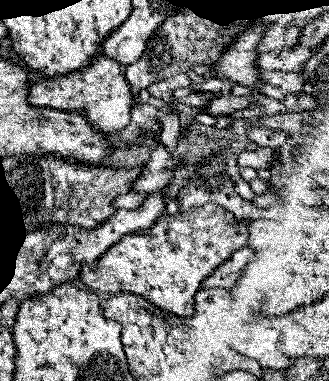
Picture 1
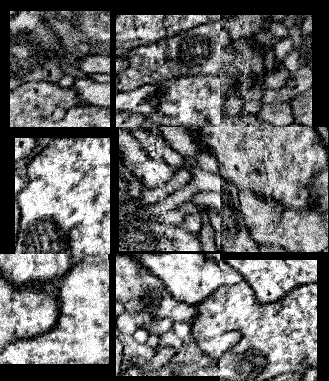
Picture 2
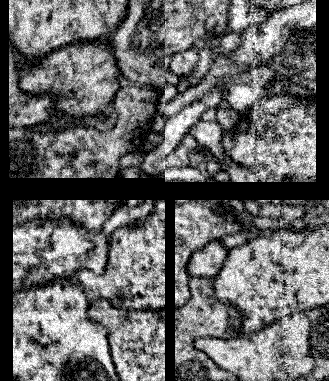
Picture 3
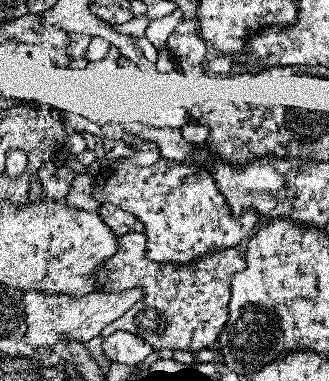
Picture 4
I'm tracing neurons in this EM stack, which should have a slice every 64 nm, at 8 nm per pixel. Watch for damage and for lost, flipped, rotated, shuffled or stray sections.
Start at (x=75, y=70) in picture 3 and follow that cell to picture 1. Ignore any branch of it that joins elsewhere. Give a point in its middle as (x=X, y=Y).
(x=102, y=93)

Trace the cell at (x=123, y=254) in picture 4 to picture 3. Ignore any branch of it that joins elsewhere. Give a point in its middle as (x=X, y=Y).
(x=154, y=351)

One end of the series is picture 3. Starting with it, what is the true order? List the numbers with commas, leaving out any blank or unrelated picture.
3, 4, 1, 2

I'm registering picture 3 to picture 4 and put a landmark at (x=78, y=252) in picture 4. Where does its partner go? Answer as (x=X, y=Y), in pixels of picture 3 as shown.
(x=254, y=282)

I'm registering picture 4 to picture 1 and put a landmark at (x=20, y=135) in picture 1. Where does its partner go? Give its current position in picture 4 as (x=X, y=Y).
(x=306, y=47)

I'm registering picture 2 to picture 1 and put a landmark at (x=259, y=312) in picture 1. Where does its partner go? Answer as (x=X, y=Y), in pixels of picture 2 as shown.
(x=311, y=209)

